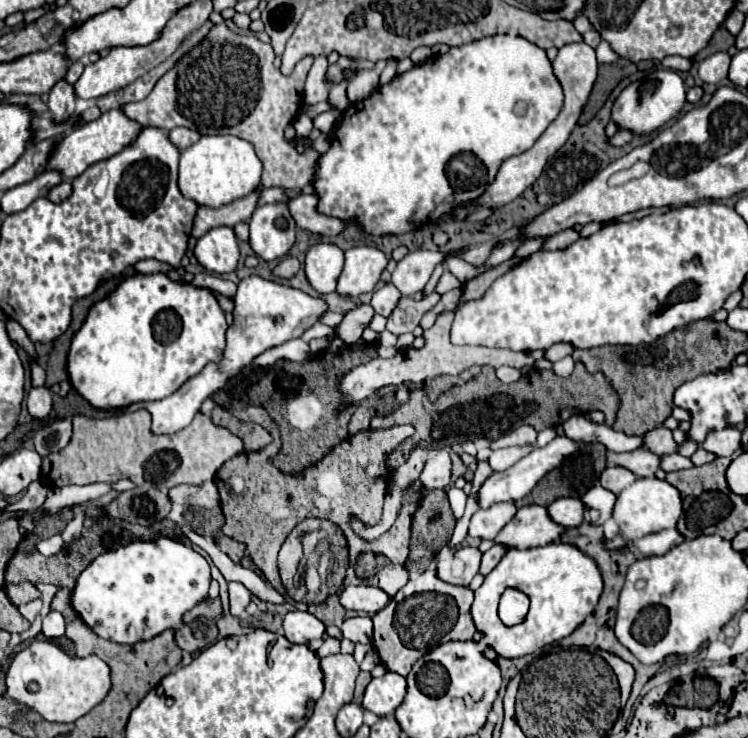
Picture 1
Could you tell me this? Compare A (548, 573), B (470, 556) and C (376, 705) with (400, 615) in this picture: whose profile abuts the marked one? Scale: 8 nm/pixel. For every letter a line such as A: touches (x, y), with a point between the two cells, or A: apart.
A: touches (470, 612)
B: touches (445, 581)
C: touches (397, 673)

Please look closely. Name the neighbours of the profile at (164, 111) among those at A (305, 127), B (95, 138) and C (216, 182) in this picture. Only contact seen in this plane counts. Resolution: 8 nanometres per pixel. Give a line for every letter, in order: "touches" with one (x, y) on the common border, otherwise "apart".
A: touches (296, 116)
B: touches (132, 119)
C: touches (246, 141)

